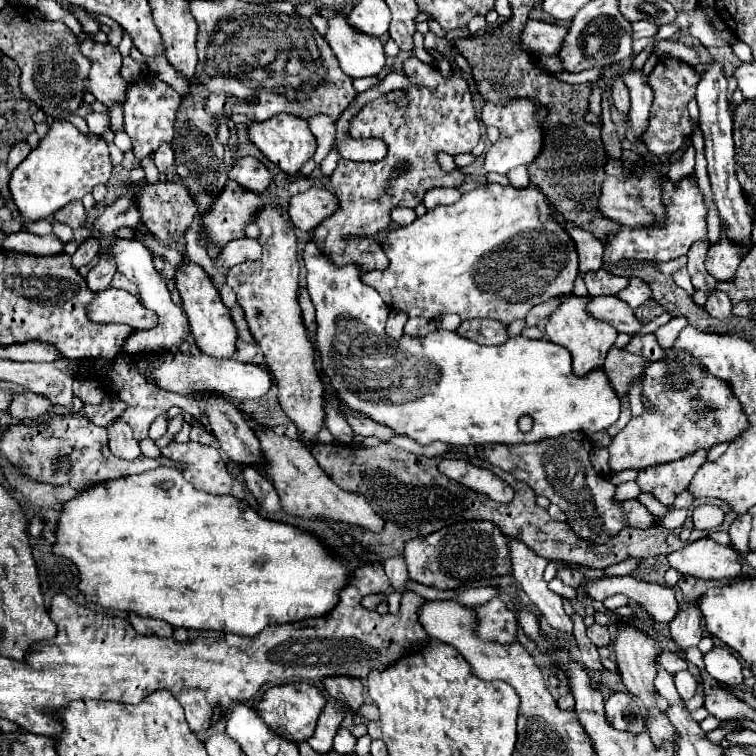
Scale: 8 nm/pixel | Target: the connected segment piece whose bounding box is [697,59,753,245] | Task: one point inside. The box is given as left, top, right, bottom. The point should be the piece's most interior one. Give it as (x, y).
(715, 120)

